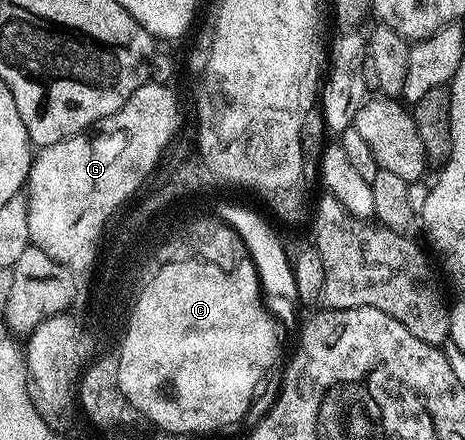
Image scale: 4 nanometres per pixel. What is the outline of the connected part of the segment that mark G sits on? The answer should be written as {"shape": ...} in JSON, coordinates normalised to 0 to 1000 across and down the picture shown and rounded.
{"shape":[[[316,184],[308,198],[292,202],[292,211],[284,211],[284,220],[275,220],[275,230],[267,230],[267,239],[249,257],[241,257],[230,270],[217,270],[202,282],[200,291],[174,307],[157,307],[138,320],[120,320],[120,330],[103,330],[88,336],[71,355],[65,375],[65,395],[60,414],[52,427],[56,445],[56,482],[60,484],[60,530],[71,559],[101,577],[112,593],[127,598],[133,607],[144,607],[153,620],[170,620],[168,616],[185,616],[194,605],[202,607],[206,591],[200,586],[204,534],[213,534],[215,525],[232,514],[241,498],[247,495],[249,482],[269,464],[269,452],[277,443],[295,445],[299,441],[297,423],[305,414],[320,409],[333,395],[331,377],[340,370],[340,359],[357,343],[357,332],[374,316],[374,305],[383,298],[383,225],[374,218],[372,195],[355,189],[327,189]]]}

